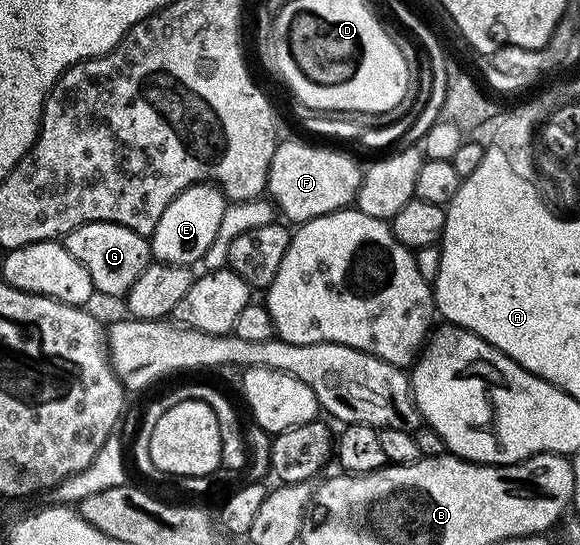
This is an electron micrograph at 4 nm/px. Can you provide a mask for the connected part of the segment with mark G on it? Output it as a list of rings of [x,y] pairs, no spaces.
[[[94,222],[81,224],[73,228],[73,232],[61,239],[69,256],[77,259],[91,274],[96,291],[101,295],[122,299],[133,288],[133,280],[141,276],[141,272],[152,261],[151,243],[144,235],[133,232],[121,224],[112,222]]]

